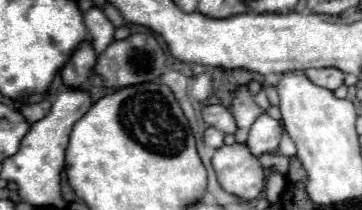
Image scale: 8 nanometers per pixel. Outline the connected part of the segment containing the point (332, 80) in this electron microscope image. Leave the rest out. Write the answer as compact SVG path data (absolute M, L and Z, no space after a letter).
M318 68L318 70L306 70L304 74L308 74L308 78L312 82L316 82L318 86L324 86L328 90L336 90L344 84L344 72L336 70L336 68Z

